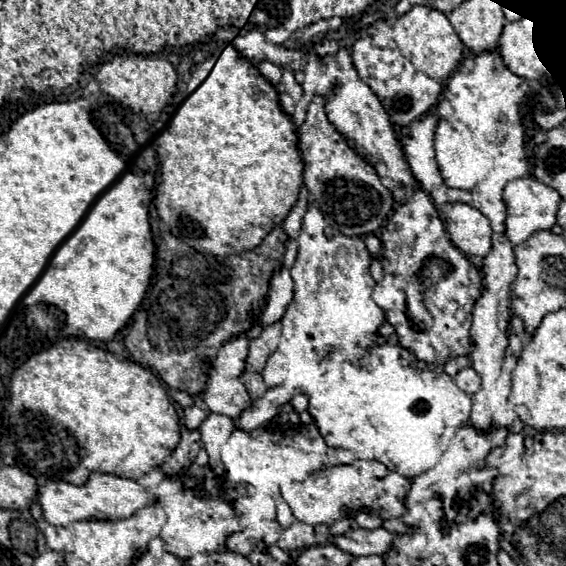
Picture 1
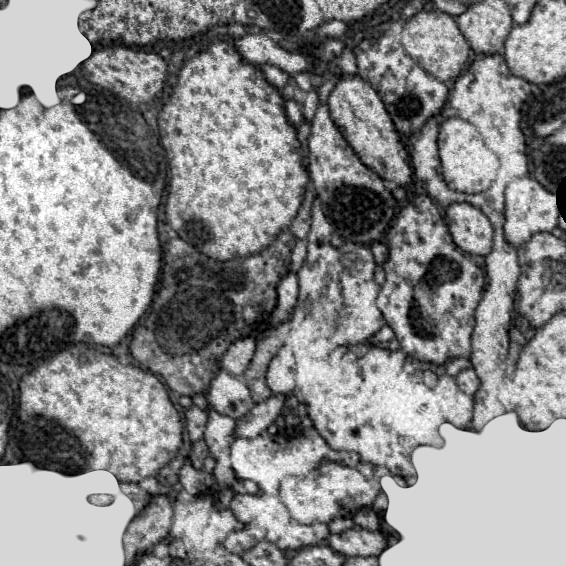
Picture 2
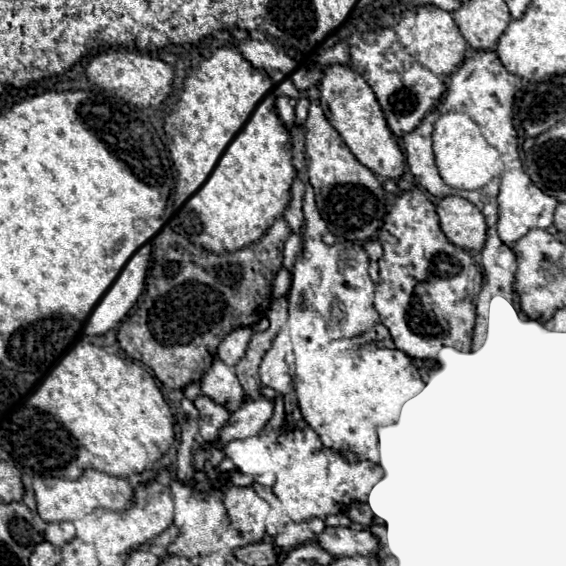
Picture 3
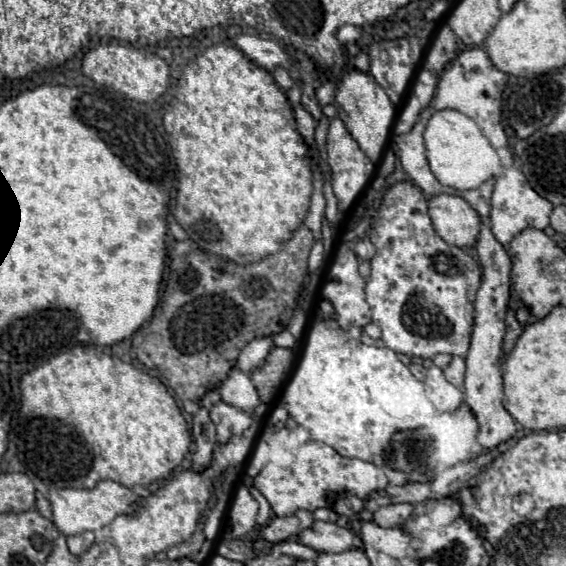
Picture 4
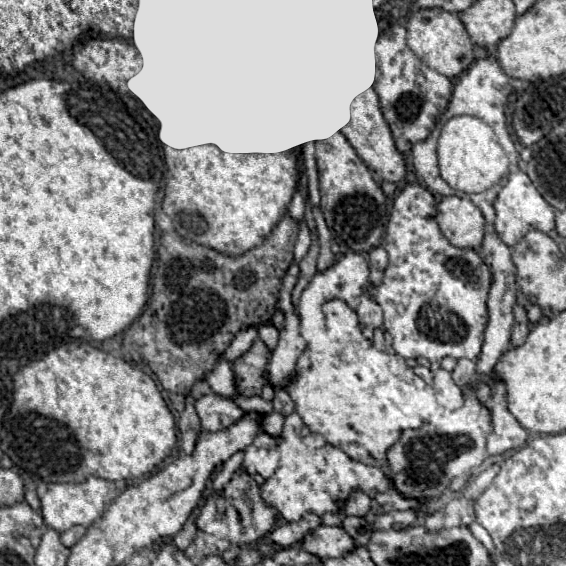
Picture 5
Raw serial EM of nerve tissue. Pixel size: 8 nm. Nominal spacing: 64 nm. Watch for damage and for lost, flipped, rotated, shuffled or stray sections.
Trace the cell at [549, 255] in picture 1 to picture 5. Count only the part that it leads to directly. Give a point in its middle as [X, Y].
[545, 276]

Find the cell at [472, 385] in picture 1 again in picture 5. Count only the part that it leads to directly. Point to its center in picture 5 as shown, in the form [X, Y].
[465, 371]

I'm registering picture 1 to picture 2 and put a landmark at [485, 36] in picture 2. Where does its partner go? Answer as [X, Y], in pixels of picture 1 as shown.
[479, 31]

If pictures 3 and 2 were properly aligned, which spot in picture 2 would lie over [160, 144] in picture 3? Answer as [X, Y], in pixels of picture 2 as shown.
[153, 138]

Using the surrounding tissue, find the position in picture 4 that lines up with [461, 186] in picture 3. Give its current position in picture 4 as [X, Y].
[456, 186]

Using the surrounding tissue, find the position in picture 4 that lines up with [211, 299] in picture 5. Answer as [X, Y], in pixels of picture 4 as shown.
[224, 305]

